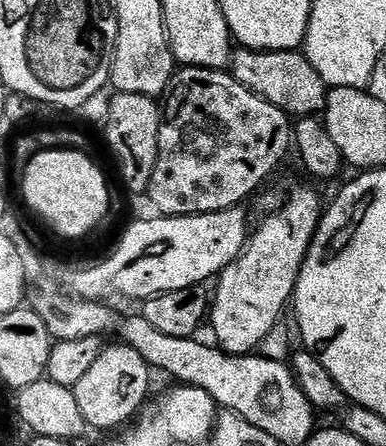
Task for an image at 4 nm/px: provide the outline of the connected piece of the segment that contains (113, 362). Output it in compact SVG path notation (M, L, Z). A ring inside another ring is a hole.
M122 343L108 344L97 355L93 367L85 371L81 383L77 383L74 388L85 425L92 430L93 428L118 430L126 426L144 408L148 400L147 392L151 389L151 376L153 376L151 366L145 363L145 359L141 359L141 355L137 355L137 351L133 351L133 347Z

